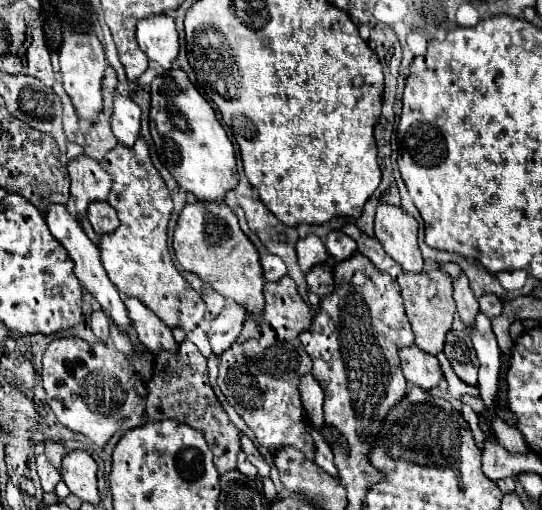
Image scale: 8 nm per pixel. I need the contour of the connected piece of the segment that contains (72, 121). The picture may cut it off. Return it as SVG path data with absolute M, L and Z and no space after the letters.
M56 81L56 85L54 85L52 89L60 95L60 99L62 99L62 103L64 103L64 133L66 133L66 139L72 141L72 143L78 143L78 145L82 147L82 145L84 145L84 135L80 133L78 115L76 115L76 111L74 111L74 105L72 105L68 93L64 91L64 87L62 87L60 81Z

